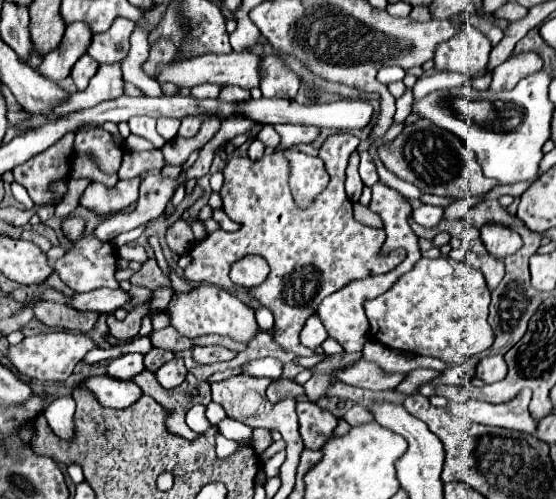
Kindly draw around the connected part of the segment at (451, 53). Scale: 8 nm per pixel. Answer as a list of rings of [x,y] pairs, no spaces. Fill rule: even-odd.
[[[451,17],[449,21],[457,27],[457,33],[451,39],[437,45],[433,55],[435,69],[461,71],[467,77],[483,75],[487,71],[485,65],[491,51],[487,35],[483,35],[477,27],[465,21],[457,21],[455,17]]]

